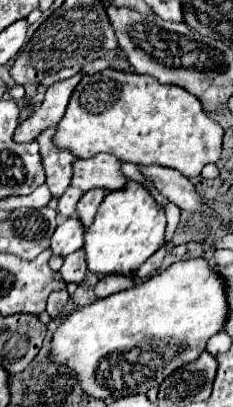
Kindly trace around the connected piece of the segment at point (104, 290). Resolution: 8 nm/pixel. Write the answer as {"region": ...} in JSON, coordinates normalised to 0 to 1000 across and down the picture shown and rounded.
{"region":[[[459,676],[459,681],[433,681],[425,695],[408,700],[408,730],[416,735],[451,735],[485,720],[511,720],[511,715],[536,715],[554,705],[571,705],[579,690],[562,681],[536,681],[536,676]]]}

